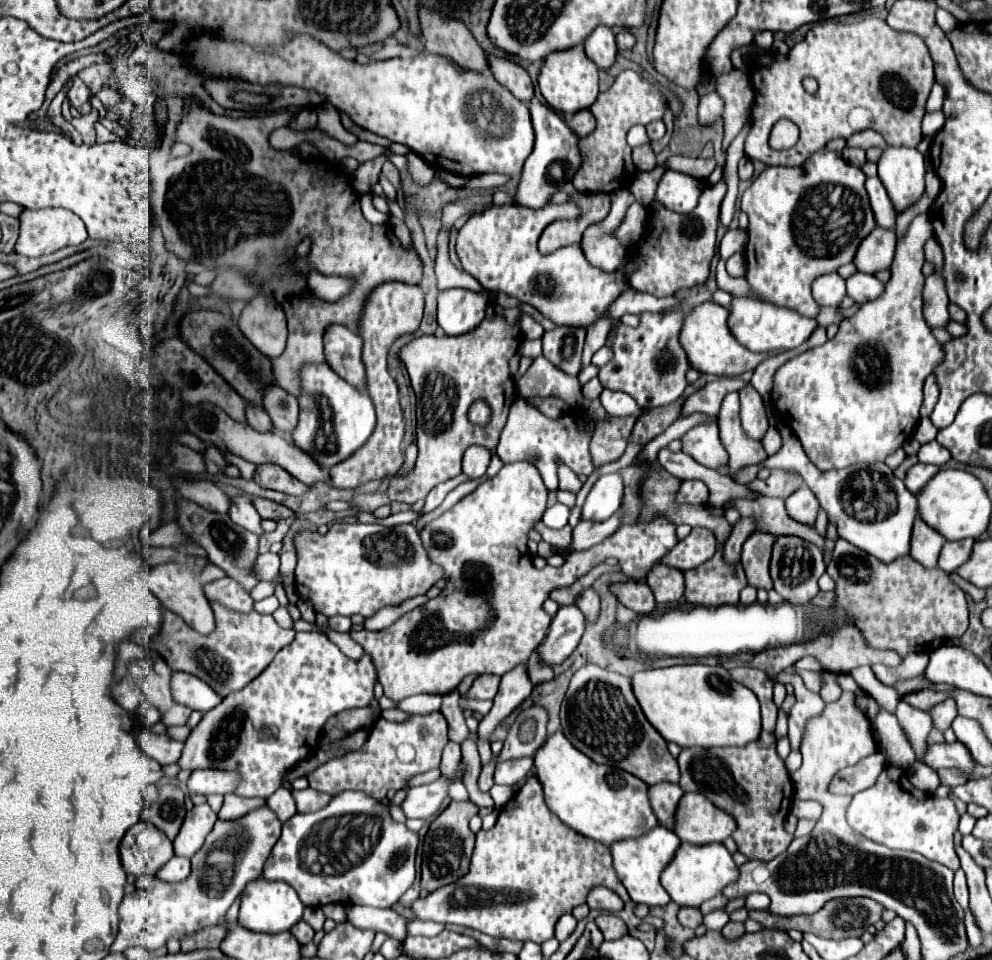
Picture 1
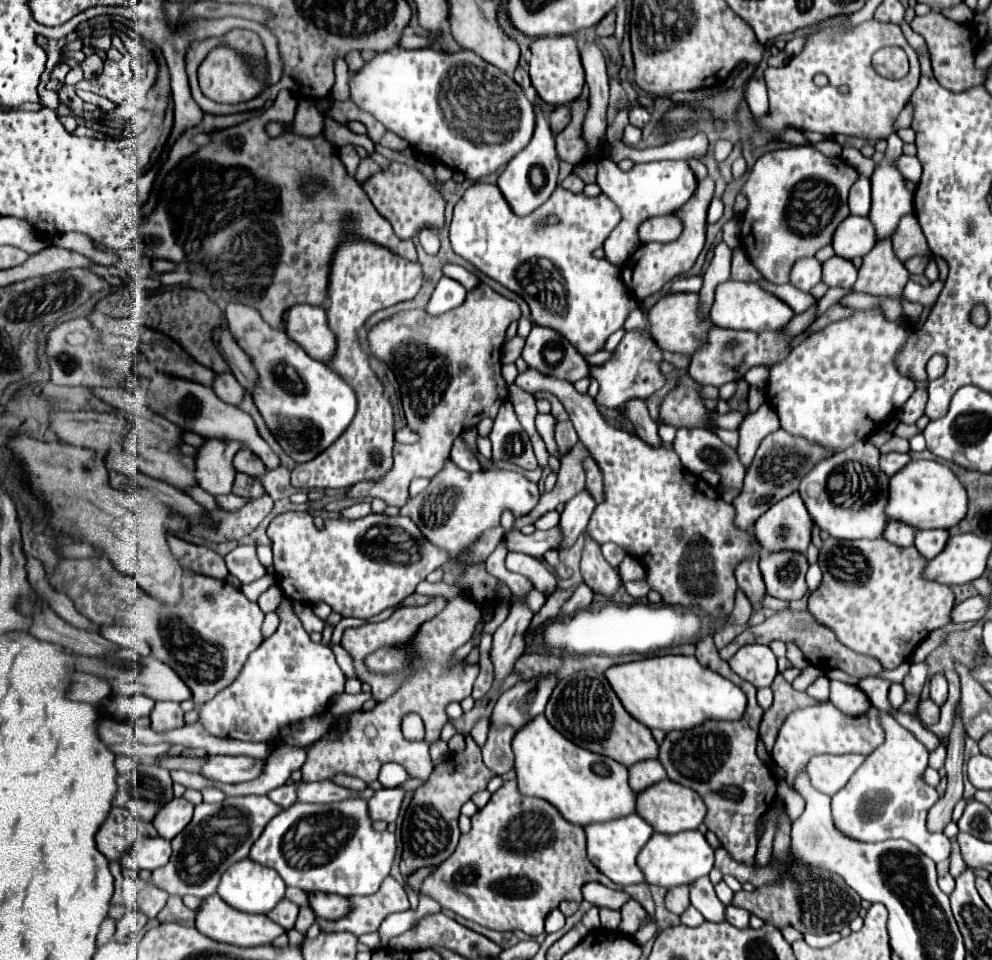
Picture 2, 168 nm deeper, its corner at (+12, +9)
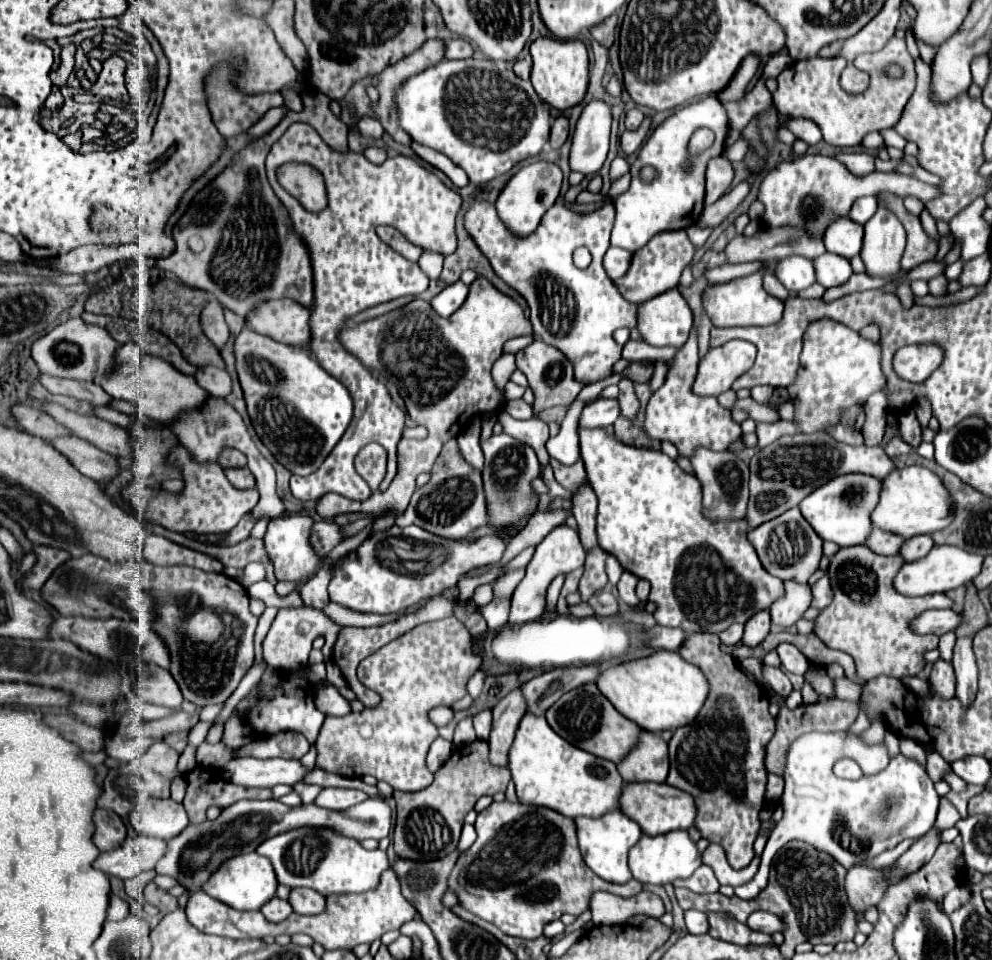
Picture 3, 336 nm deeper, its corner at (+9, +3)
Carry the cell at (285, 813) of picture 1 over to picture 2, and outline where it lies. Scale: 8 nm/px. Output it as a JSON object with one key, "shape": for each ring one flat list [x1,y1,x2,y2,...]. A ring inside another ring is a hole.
{"shape":[[285,783,285,785,277,787,277,789,273,789,267,797,271,801,275,801,277,805,287,809,287,807,291,807,297,801,297,787,299,787,299,783]]}

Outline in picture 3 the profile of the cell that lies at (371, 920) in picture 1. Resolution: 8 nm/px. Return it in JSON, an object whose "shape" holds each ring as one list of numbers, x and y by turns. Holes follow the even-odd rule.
{"shape":[[292,889,290,905,300,915,318,915,326,911,326,897,322,897,314,889]]}

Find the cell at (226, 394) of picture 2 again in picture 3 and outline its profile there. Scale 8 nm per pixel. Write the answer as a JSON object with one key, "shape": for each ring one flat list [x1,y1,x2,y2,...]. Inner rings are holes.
{"shape":[[200,367,196,373,198,385,202,385,212,397,228,397,232,393,232,379,224,369]]}

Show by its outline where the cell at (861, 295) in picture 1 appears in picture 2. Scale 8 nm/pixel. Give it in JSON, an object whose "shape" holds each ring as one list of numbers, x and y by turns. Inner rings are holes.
{"shape":[[833,255,823,263,823,279,829,287,853,287,857,281,857,269,849,259]]}

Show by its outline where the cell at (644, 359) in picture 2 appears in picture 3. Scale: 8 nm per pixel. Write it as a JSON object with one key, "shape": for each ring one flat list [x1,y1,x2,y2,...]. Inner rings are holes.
{"shape":[[596,399,588,403,580,417,580,427,610,427,618,419,618,399]]}

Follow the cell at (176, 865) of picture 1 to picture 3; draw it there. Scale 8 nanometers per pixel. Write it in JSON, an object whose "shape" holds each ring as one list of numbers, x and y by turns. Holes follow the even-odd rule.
{"shape":[[146,835,126,837,124,843,110,851,100,853,96,867,100,867,106,875,114,875,120,879,130,879,143,871,150,871,166,853,166,841]]}

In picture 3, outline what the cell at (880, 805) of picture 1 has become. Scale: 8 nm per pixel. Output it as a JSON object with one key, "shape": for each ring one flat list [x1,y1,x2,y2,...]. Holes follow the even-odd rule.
{"shape":[[804,733,800,735,786,753,784,765,784,795,782,809,784,817,772,829,772,835,761,854,761,862,754,879,735,887,734,894,743,900,756,898,767,886,770,861,776,851,790,839,800,839,810,843,822,853,834,857,840,865,850,869,858,861,876,857,878,853,892,849,892,841,918,839,926,829,934,827,940,796,934,789,934,782,926,769,898,753,890,763,886,741,866,743,858,733],[850,757,866,773,858,781,838,779,832,773,836,761],[888,765,888,767,886,767],[886,767,886,769,884,769],[880,771,880,773,878,773],[876,773,876,775,874,775],[838,829,846,829,858,841,840,841,836,837]]}

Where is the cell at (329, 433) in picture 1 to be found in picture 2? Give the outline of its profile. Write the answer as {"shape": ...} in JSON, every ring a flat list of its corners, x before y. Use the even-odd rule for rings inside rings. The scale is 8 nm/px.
{"shape":[[229,303,225,317,237,345,247,351,249,359,255,363,259,387,251,393,269,431,295,463,311,461,353,421,357,411,355,391,327,363,311,359,285,333,271,331,271,325,265,323,253,307]]}

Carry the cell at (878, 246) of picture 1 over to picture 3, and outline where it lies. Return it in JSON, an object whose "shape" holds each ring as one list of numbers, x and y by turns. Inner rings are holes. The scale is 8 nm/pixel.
{"shape":[[846,217,846,219,830,225,830,229,826,229,824,245,830,253,852,259,852,257,860,255,862,239,864,239,864,227]]}

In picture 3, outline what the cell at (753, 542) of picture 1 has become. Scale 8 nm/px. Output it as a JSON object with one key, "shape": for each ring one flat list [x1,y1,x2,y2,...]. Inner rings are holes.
{"shape":[[762,609,746,621,742,643,744,645,758,645,758,641,764,641,768,631,770,631,770,613,768,613,768,609]]}

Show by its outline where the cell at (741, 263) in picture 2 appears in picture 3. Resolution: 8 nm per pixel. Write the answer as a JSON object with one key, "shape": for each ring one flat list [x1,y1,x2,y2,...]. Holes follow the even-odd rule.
{"shape":[[770,271,764,274,763,287,770,295,774,295,774,297,778,297,778,299,782,299,782,301,790,295,790,291,788,291,788,289,776,279,776,275,772,275]]}

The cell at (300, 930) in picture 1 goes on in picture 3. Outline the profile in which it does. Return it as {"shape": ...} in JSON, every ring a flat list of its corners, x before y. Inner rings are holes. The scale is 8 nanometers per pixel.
{"shape":[[274,897,274,901,268,901,260,911,262,911,262,915,264,915,268,921,272,921,272,923,280,923,280,921,288,919,288,917,294,913,292,907,290,907,290,903,288,903,288,901,282,901,282,899,278,899,278,897]]}

